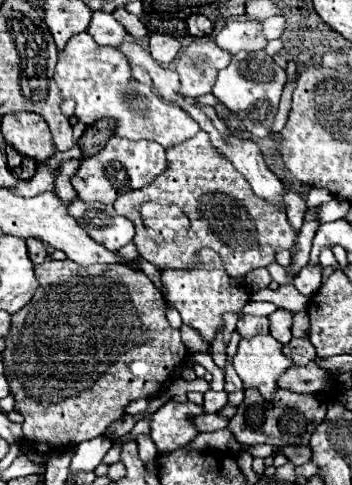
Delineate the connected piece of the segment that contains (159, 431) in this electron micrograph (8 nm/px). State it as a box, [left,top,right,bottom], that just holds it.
[151,400,203,454]

